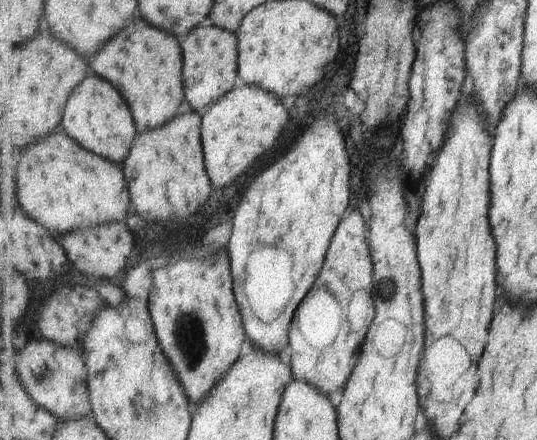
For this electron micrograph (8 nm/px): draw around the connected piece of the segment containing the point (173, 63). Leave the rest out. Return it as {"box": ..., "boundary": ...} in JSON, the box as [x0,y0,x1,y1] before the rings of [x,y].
{"box":[90,18,184,132],"boundary":[[[142,18],[116,38],[112,38],[100,54],[90,60],[92,72],[110,80],[114,88],[130,100],[130,108],[134,112],[134,120],[138,120],[138,132],[154,130],[180,114],[180,106],[184,102],[184,64],[182,40],[172,38],[170,34],[156,30],[142,22]]]}

